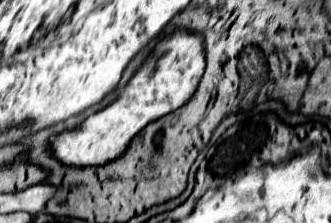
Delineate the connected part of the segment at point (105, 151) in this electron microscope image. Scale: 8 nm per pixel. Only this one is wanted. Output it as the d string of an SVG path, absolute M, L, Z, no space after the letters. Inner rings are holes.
M174 30L172 34L168 34L166 38L162 38L154 46L154 50L150 52L150 60L146 60L140 66L140 70L130 78L130 82L126 84L126 88L122 90L122 94L114 102L110 102L104 110L88 116L74 130L66 130L66 132L50 138L52 156L58 162L62 162L64 166L74 166L74 168L106 166L108 162L118 160L126 152L126 148L130 146L134 136L138 136L150 122L176 112L188 100L192 100L192 96L196 94L196 88L198 88L198 82L200 82L202 74L204 74L204 42L202 42L202 38L196 38L196 36L194 38L186 38L186 30Z

